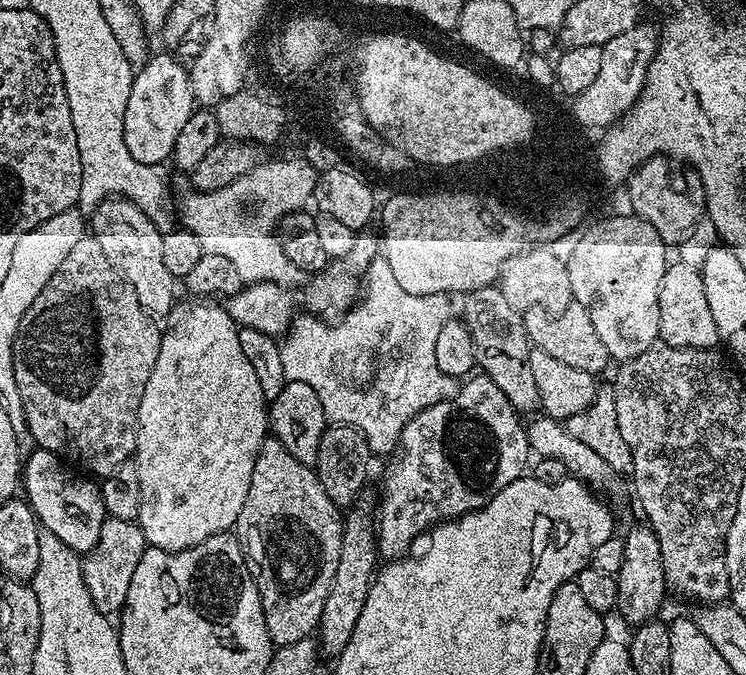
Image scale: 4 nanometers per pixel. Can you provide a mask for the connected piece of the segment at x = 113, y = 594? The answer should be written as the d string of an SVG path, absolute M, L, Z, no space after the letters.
M108 516L102 522L102 534L98 534L98 542L83 557L82 567L86 590L90 590L94 606L104 616L111 617L124 607L130 581L134 579L134 570L145 547L146 541L137 521Z

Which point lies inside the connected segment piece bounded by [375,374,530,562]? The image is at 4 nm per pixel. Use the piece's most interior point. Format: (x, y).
(453, 457)

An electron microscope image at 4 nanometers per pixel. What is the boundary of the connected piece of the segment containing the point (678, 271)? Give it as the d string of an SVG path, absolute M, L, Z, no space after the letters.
M669 263L662 274L662 286L658 286L658 330L660 340L675 348L710 348L720 344L718 326L714 326L714 318L710 314L710 305L706 303L706 286L699 267L692 264Z

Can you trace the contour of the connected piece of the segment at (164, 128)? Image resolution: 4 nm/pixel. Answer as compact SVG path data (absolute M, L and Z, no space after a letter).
M151 55L139 65L138 71L132 77L130 98L126 102L126 150L130 150L133 158L143 164L163 165L171 157L174 142L178 142L178 134L182 131L182 126L186 126L186 118L190 118L194 110L192 77L189 69L185 65L183 68L180 65L183 63L175 55L163 55Z

